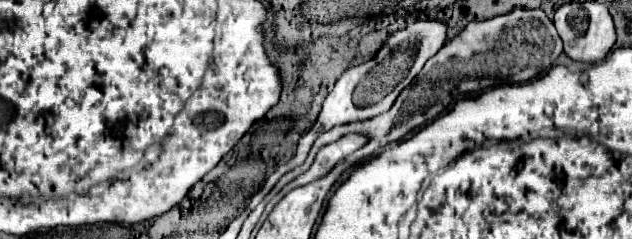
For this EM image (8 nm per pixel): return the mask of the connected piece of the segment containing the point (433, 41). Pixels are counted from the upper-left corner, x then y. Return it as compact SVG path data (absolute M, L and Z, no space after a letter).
M416 20L416 22L410 22L408 26L392 32L390 38L382 44L382 48L376 52L376 56L372 60L362 62L358 66L350 66L348 70L344 70L342 76L338 78L334 90L324 100L316 124L298 140L296 156L288 164L280 166L264 182L264 186L260 186L258 192L264 192L264 196L266 196L272 190L272 186L292 166L298 164L298 160L304 160L308 156L308 150L310 150L312 142L316 140L316 136L320 132L330 130L332 126L338 126L338 124L348 124L348 122L354 122L354 120L366 120L366 118L372 118L372 116L378 116L382 112L386 112L394 104L394 100L398 98L398 94L418 76L418 72L422 70L422 66L426 64L426 60L432 58L444 46L446 32L448 32L448 24L444 20Z

